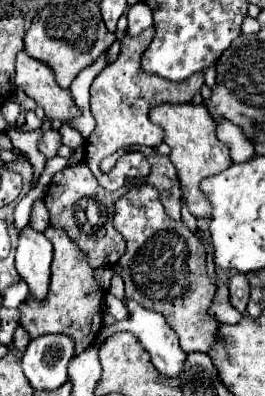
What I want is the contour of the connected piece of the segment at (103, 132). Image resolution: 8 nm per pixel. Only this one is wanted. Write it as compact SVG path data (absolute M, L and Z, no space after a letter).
M146 28L136 38L124 36L122 54L118 56L118 60L108 64L90 86L90 112L96 120L96 128L86 138L84 162L96 178L100 176L100 160L114 154L116 150L130 146L156 148L162 142L162 128L152 124L148 118L152 106L162 102L192 102L192 96L200 92L204 84L202 74L192 74L192 78L186 78L184 82L168 82L166 78L156 78L156 74L144 74L144 70L140 70L140 58L144 50L150 46L152 34L154 28Z

